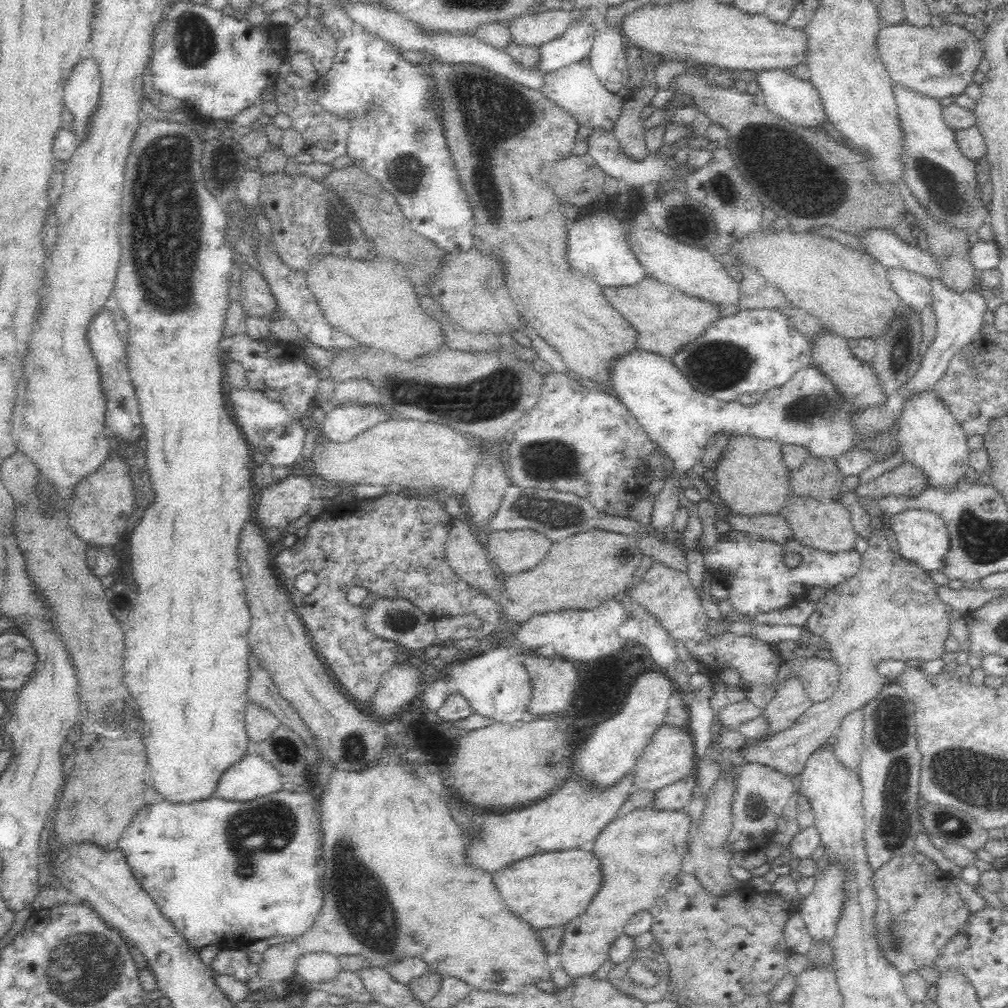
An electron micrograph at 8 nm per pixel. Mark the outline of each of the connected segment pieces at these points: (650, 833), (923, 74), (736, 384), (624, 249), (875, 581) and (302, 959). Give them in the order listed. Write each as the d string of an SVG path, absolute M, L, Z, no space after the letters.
M642 806L618 816L599 832L594 852L606 872L606 882L588 910L565 924L565 937L559 953L561 968L572 977L593 974L609 959L611 946L624 931L628 918L644 908L652 909L669 892L674 876L682 868L688 850L688 832L694 823L686 807L660 810Z
M941 20L922 26L898 21L898 25L886 27L878 33L877 43L881 59L891 80L901 82L916 92L938 98L944 102L951 95L957 96L964 93L967 86L973 82L974 73L980 68L979 65L985 58L983 39L972 33L970 27L962 24L941 24Z
M744 308L738 309L734 316L714 322L704 336L684 347L671 360L698 391L722 401L735 401L739 395L762 394L772 386L780 386L802 367L810 367L810 347L806 339L780 311L773 308Z
M596 213L568 222L565 260L574 270L590 276L602 288L633 286L645 278L644 270L626 245L622 221L610 213Z
M867 528L863 534L868 543L866 552L861 554L861 565L858 572L844 582L829 587L827 593L817 603L812 614L807 618L809 631L820 636L821 642L826 642L826 648L832 654L832 660L838 665L840 673L838 688L830 698L815 702L808 710L795 720L795 723L772 738L762 741L746 754L746 762L758 762L770 766L794 778L800 775L810 757L826 738L836 738L842 718L850 712L863 707L873 699L887 681L877 672L876 662L885 658L892 660L928 661L940 659L946 652L944 642L950 636L950 612L953 606L941 599L940 586L930 577L930 571L894 552L886 539L884 529Z
M304 952L295 963L296 982L302 986L332 980L341 971L335 955L325 952Z

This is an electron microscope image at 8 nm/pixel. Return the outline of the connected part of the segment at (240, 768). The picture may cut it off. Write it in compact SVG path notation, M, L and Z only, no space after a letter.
M251 752L242 763L235 766L220 783L216 798L250 802L282 790L282 775Z

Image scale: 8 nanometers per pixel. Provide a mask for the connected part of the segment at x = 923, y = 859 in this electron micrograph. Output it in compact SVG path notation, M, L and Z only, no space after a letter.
M912 846L906 854L902 856L895 856L890 862L887 862L878 872L875 872L874 877L871 879L874 888L874 914L872 914L872 937L876 939L876 945L878 945L878 951L882 953L882 957L886 961L890 962L894 969L900 973L902 976L907 974L912 974L913 972L918 972L922 966L930 966L932 968L937 968L939 960L943 957L943 952L945 951L945 946L960 932L964 930L964 927L969 923L969 911L966 902L960 897L960 892L954 884L954 880L949 876L944 870L941 870L934 860L930 859L926 854L919 852L916 847Z

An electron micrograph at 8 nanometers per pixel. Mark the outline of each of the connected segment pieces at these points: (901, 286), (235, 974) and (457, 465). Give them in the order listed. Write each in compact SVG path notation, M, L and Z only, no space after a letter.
M888 267L886 270L892 291L902 303L912 305L920 310L927 305L932 305L927 277L904 268Z
M243 948L222 950L213 958L211 967L216 975L248 982L256 974L256 964L250 962L248 951Z
M400 417L397 420L390 419L382 422L382 424L378 424L378 426L372 426L372 428L364 430L362 434L358 433L356 436L352 436L350 440L336 440L335 438L331 438L331 436L325 434L325 432L323 432L323 429L319 427L319 432L315 440L314 448L308 458L308 461L305 464L312 464L312 472L314 472L314 476L321 478L329 486L336 484L336 486L334 486L335 488L344 486L355 487L359 484L374 484L374 486L388 486L388 484L399 484L411 489L418 489L419 491L425 488L428 490L440 490L438 494L446 494L446 492L442 492L442 490L448 490L448 492L450 492L450 490L458 490L458 492L456 492L456 496L458 496L464 492L464 490L467 488L467 484L470 482L470 476L472 475L474 464L476 464L476 460L478 460L478 454L478 442L475 442L468 436L459 433L455 428L453 429L452 427L443 424L422 422L421 420L404 419Z

